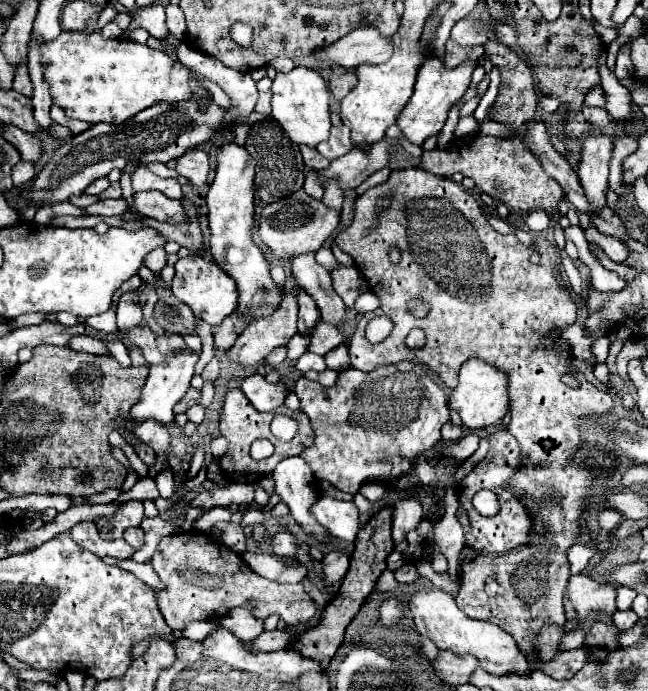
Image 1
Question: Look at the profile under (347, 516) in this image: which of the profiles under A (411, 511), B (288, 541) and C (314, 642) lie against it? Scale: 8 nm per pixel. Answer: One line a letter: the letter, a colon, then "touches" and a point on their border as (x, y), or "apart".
A: apart
B: apart
C: touches (358, 532)

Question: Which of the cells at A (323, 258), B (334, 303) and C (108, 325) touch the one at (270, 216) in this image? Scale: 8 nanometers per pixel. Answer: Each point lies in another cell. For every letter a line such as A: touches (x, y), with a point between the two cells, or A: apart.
A: touches (323, 243)
B: touches (302, 253)
C: apart

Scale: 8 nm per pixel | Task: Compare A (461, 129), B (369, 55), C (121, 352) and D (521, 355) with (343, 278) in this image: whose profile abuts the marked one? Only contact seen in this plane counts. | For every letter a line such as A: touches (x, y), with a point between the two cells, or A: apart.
A: apart
B: apart
C: apart
D: touches (359, 272)

